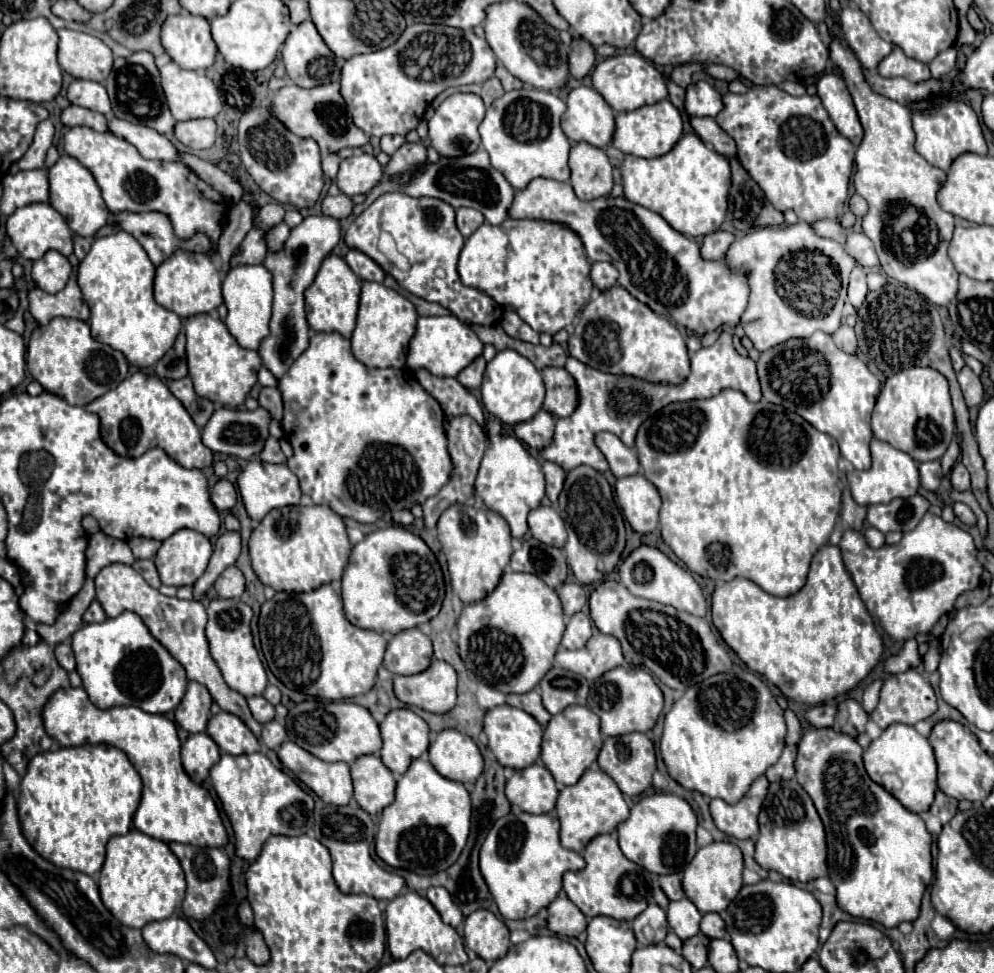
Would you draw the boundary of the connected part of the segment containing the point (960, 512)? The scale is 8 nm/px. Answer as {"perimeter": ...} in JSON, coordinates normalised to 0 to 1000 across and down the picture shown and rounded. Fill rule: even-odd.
{"perimeter":[[[961,516],[961,518],[959,518],[959,526],[961,526],[961,530],[963,530],[969,539],[973,539],[973,541],[981,541],[981,539],[983,539],[983,532],[981,532],[981,528],[977,526],[977,522],[975,522],[973,518]]]}

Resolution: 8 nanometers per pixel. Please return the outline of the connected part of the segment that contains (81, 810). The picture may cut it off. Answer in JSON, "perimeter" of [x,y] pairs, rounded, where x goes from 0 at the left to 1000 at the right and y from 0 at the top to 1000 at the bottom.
{"perimeter":[[[86,765],[75,769],[59,769],[37,775],[27,787],[27,795],[19,808],[17,835],[21,853],[27,865],[55,890],[77,894],[84,898],[98,898],[106,886],[106,867],[112,859],[128,857],[132,853],[134,837],[142,820],[142,800],[128,781],[126,773],[108,765]]]}

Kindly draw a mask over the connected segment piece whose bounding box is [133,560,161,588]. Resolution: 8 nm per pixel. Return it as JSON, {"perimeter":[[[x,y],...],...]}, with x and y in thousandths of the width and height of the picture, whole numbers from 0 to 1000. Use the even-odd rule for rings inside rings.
{"perimeter":[[[138,576],[134,580],[134,584],[146,594],[146,598],[154,604],[160,604],[162,602],[162,596],[160,596],[160,590],[158,590],[158,584],[154,580],[154,576]]]}

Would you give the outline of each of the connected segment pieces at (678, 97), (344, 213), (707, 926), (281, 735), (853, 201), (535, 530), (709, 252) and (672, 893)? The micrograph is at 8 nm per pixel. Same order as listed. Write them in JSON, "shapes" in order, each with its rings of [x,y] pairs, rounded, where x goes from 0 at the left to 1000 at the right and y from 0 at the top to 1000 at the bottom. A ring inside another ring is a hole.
{"shapes":[[[[669,78],[669,84],[671,84],[671,95],[673,95],[673,103],[677,105],[677,109],[681,111],[681,113],[685,113],[687,115],[687,103],[689,103],[689,97],[687,97],[687,90],[685,88],[681,88],[675,80],[671,80]]],[[[341,199],[341,201],[327,201],[327,206],[323,208],[323,216],[327,222],[335,222],[335,224],[349,224],[355,216],[355,208],[351,206],[351,201]]],[[[719,937],[707,939],[705,958],[707,958],[711,964],[727,964],[727,962],[729,962],[729,950],[727,950],[725,941],[719,939]]],[[[273,740],[273,742],[269,742],[269,744],[265,744],[265,754],[263,754],[263,763],[269,767],[269,769],[273,769],[273,771],[277,771],[277,769],[281,769],[283,765],[285,765],[285,761],[287,761],[287,748],[281,744],[281,742],[277,742],[277,740]]],[[[858,199],[858,201],[854,203],[854,216],[856,216],[862,224],[868,224],[868,222],[872,220],[874,212],[872,212],[872,208],[870,208],[864,199]]],[[[542,520],[532,526],[530,536],[532,536],[532,547],[536,553],[540,553],[542,557],[548,557],[550,561],[566,563],[570,545],[560,524],[556,524],[554,520]]],[[[727,236],[711,240],[705,249],[705,263],[709,267],[723,267],[729,263],[729,259],[737,247],[739,247],[739,243],[733,238],[727,238]]],[[[681,898],[663,900],[663,909],[665,909],[665,915],[671,919],[673,925],[685,925],[689,921],[687,913],[685,913],[685,902]]]]}

